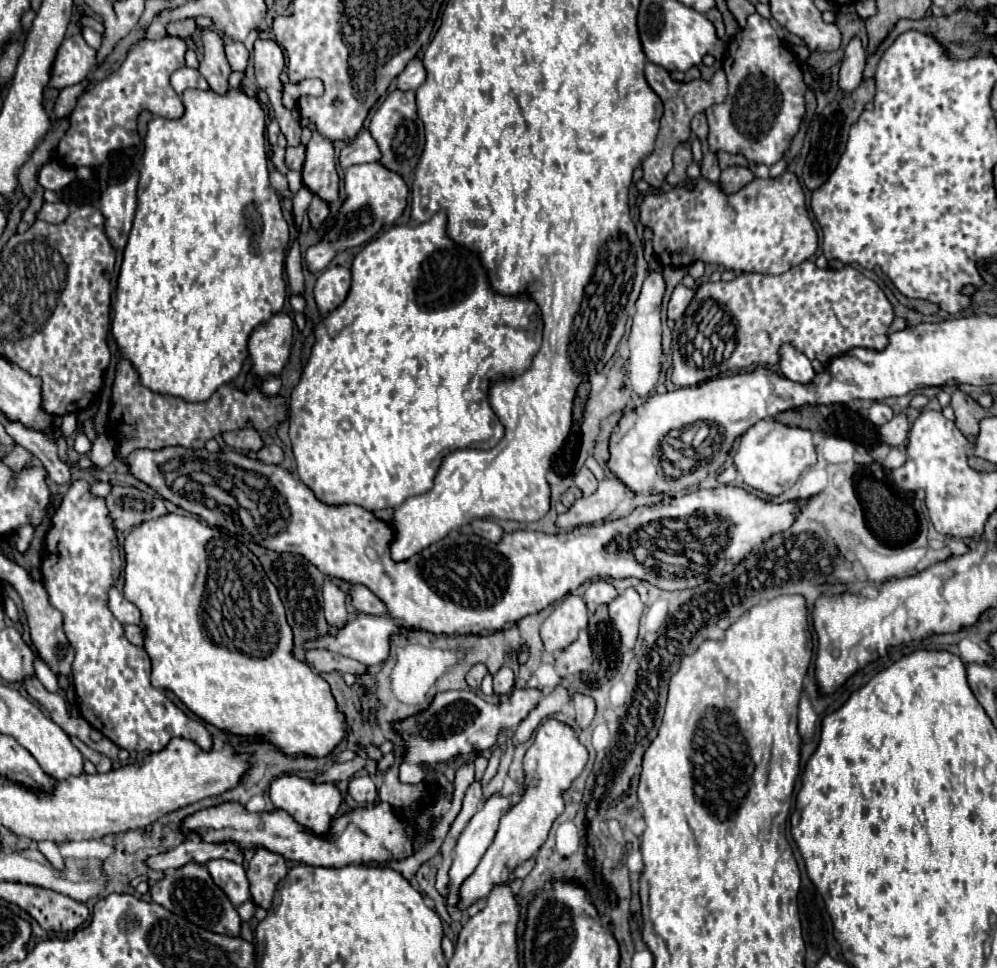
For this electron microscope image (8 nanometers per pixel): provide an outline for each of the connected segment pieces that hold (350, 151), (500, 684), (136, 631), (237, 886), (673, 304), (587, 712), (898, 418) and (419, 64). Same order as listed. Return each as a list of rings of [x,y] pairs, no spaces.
[[[368,130],[360,132],[342,152],[340,152],[340,166],[348,168],[352,164],[364,164],[364,162],[378,162],[380,160],[380,148],[376,146],[376,140]]]
[[[502,666],[496,674],[494,674],[494,692],[504,696],[510,694],[514,686],[514,672],[508,666]]]
[[[124,626],[124,632],[126,632],[126,638],[136,644],[136,646],[144,646],[144,632],[140,626]]]
[[[212,860],[206,866],[214,882],[224,890],[224,894],[230,898],[234,906],[240,906],[250,900],[248,878],[242,864],[228,862],[228,860]]]
[[[678,284],[674,288],[674,292],[672,292],[670,302],[668,302],[668,318],[678,320],[684,314],[684,310],[688,308],[688,304],[690,304],[692,298],[694,298],[694,290],[686,288],[684,284]]]
[[[584,694],[574,696],[574,706],[576,706],[576,724],[584,730],[590,726],[594,718],[594,700]]]
[[[896,414],[890,422],[886,422],[880,428],[880,438],[882,442],[890,444],[890,446],[902,446],[908,438],[908,416],[906,414]]]
[[[416,56],[410,60],[410,64],[404,68],[404,72],[396,78],[400,90],[416,90],[426,80],[426,68],[424,62]]]

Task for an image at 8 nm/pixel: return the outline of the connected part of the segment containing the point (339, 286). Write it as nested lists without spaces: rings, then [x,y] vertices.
[[[344,266],[326,268],[318,276],[314,286],[314,300],[318,310],[324,316],[336,310],[336,306],[340,306],[348,296],[348,290],[350,290],[350,270]]]

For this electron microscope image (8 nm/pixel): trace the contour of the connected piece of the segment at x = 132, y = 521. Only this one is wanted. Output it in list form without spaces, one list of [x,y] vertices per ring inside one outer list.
[[[114,486],[112,492],[106,496],[106,504],[110,510],[112,524],[118,532],[128,532],[136,524],[154,520],[168,512],[162,498],[126,486]]]

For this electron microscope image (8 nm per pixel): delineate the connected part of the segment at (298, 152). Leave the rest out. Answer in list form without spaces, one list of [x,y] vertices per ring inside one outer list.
[[[302,144],[296,148],[292,148],[292,146],[286,148],[286,164],[290,170],[296,170],[296,172],[302,170],[302,164],[304,164],[304,146]]]

